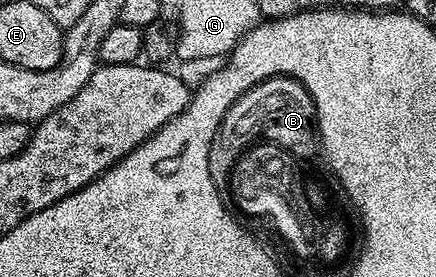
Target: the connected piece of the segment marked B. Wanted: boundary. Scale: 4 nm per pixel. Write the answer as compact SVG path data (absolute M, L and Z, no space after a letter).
M268 72L260 80L252 80L244 92L236 92L236 100L224 108L220 120L216 120L218 136L212 142L212 162L210 170L218 184L222 198L226 200L226 186L230 184L230 174L226 166L238 154L238 150L254 138L272 138L282 140L282 154L316 154L320 148L328 151L324 141L324 124L320 124L320 104L316 104L316 92L308 88L308 83L300 80L296 72Z

